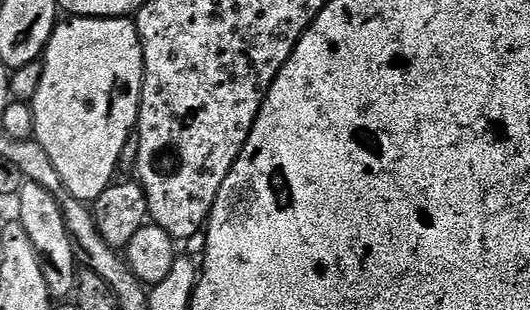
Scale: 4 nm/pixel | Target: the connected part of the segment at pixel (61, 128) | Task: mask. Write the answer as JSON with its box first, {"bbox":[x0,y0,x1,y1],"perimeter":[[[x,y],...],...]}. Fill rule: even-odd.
{"bbox":[33,17,144,204],"perimeter":[[[70,17],[59,22],[41,60],[44,77],[33,101],[34,138],[52,157],[68,193],[93,204],[115,182],[114,170],[138,126],[144,61],[138,28],[129,18]]]}

